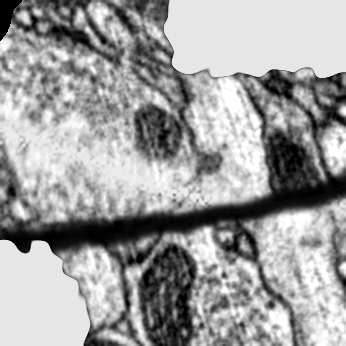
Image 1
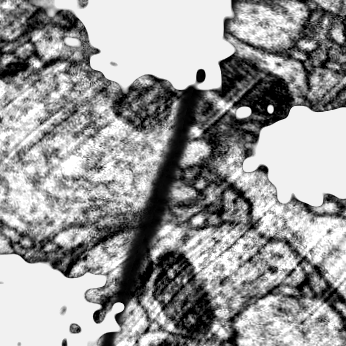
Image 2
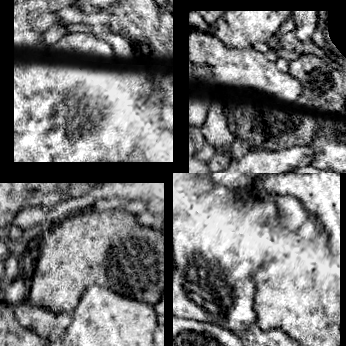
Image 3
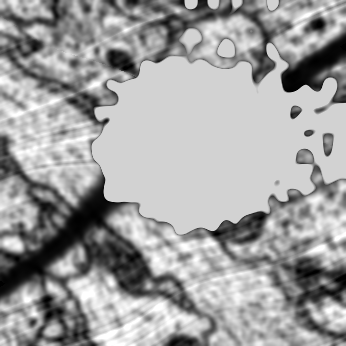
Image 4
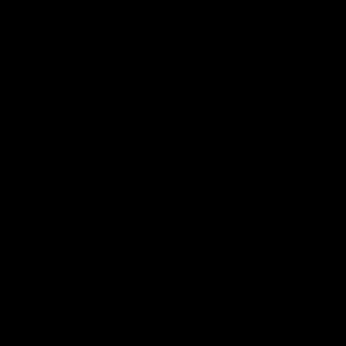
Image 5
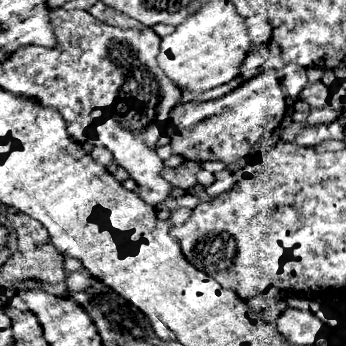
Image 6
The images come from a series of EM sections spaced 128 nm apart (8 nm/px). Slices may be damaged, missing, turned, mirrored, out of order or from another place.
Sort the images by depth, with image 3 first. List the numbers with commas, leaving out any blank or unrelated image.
3, 2, 1, 6, 4

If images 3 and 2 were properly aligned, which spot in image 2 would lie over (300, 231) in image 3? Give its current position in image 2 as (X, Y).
(313, 280)

